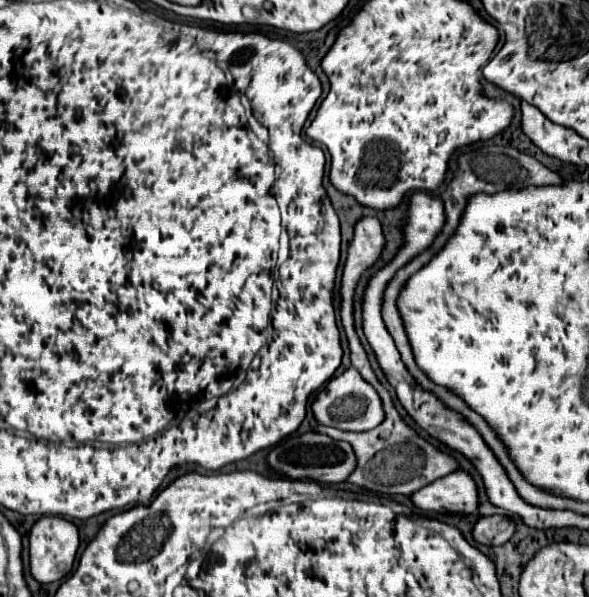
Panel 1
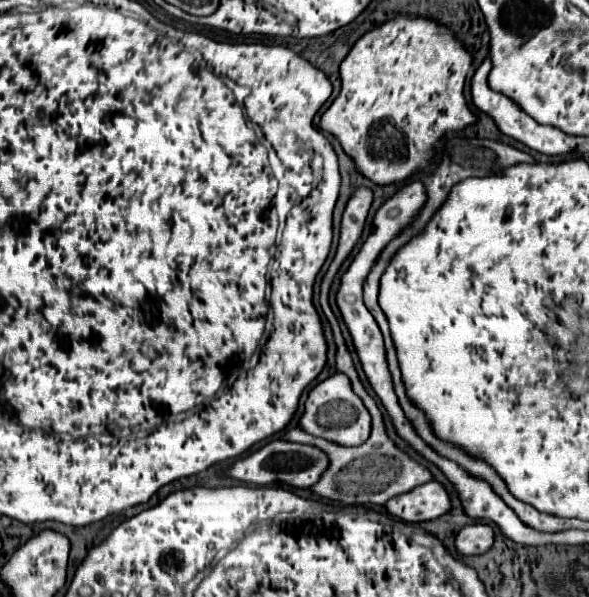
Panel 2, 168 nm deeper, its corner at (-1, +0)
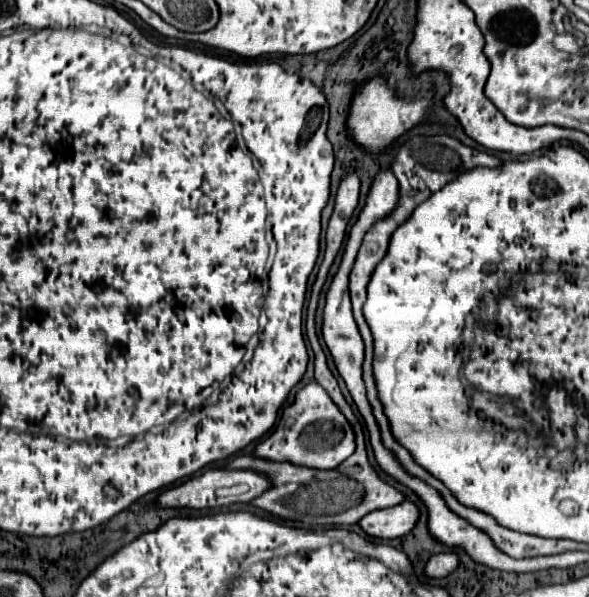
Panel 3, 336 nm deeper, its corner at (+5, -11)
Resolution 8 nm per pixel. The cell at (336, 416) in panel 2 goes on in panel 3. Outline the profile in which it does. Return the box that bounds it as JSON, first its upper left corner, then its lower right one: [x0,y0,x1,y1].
[253,383,355,471]

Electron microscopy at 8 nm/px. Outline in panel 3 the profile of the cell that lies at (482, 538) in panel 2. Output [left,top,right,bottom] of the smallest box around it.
[425,553,459,579]

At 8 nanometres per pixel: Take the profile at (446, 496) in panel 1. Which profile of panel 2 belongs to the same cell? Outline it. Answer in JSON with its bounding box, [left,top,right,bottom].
[385,480,451,522]

